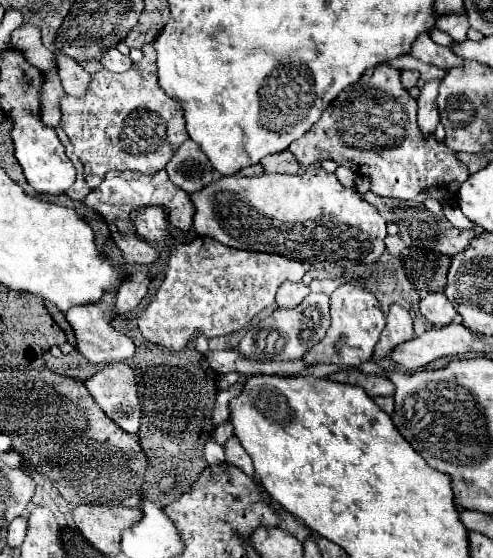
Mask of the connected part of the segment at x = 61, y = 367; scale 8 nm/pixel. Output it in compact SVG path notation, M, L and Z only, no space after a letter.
M77 349L69 355L61 355L61 357L53 357L49 351L43 351L43 359L51 371L71 377L71 379L87 381L87 377L91 377L95 373L95 365L85 361L85 357Z

